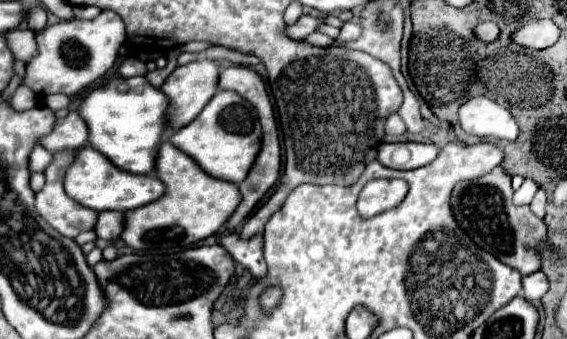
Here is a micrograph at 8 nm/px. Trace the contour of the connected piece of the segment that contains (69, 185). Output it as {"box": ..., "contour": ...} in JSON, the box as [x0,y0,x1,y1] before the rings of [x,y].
{"box":[64,148,164,212],"contour":[[[80,148],[72,160],[72,166],[68,166],[66,176],[64,176],[64,190],[66,194],[76,200],[78,204],[92,208],[96,212],[102,210],[116,210],[116,212],[128,212],[134,208],[140,208],[144,204],[154,202],[164,194],[164,184],[154,176],[138,176],[138,174],[128,174],[118,170],[108,158],[104,158],[100,152],[94,148]]]}

